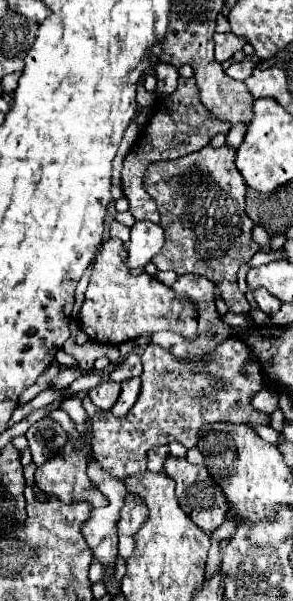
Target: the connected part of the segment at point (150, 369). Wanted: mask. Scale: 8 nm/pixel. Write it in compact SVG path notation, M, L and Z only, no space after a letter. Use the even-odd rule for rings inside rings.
M227 339L217 349L205 357L209 365L189 365L177 361L171 353L165 353L155 343L149 343L141 355L141 395L137 405L125 417L113 417L109 411L105 417L93 417L93 453L101 461L103 469L111 475L123 479L133 473L143 473L147 465L147 451L155 445L169 445L179 441L187 449L197 443L197 431L203 423L269 423L269 417L255 411L249 403L251 395L261 391L265 383L261 381L261 369L257 365L247 365L249 353L241 339ZM213 379L223 379L225 389L211 389Z

